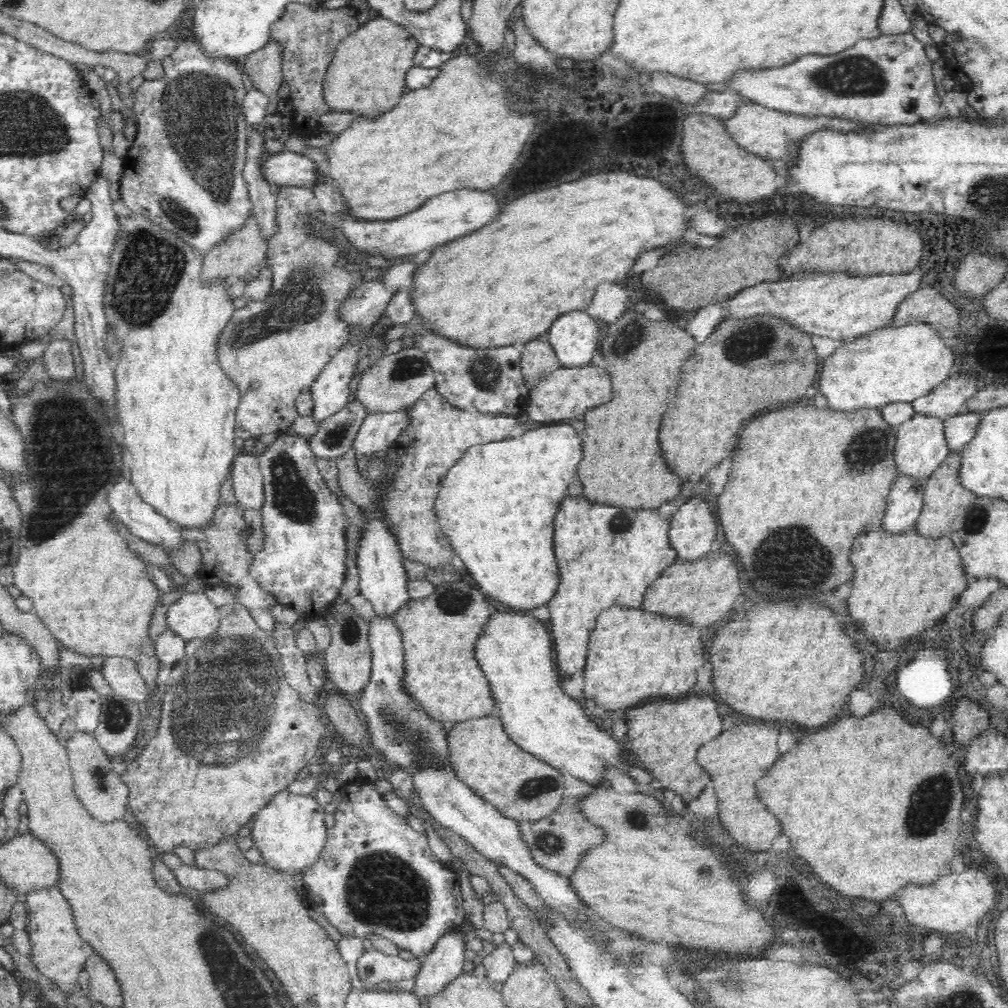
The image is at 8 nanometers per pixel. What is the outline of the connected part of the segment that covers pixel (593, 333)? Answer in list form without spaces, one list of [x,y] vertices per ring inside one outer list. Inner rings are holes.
[[[570,311],[560,315],[548,332],[562,366],[572,368],[592,364],[598,350],[598,320],[587,311]]]

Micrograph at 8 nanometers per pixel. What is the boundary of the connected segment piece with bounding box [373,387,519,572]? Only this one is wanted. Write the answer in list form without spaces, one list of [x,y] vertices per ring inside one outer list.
[[[436,387],[427,390],[407,410],[408,424],[400,431],[398,438],[390,445],[385,454],[385,464],[391,476],[384,476],[383,483],[375,482],[373,489],[373,508],[381,515],[381,520],[387,525],[387,529],[395,538],[403,559],[410,559],[414,562],[424,564],[427,568],[435,568],[440,572],[447,571],[447,561],[452,556],[450,540],[440,530],[434,512],[434,500],[438,498],[440,482],[446,476],[446,472],[464,456],[464,452],[472,446],[494,442],[494,440],[506,440],[512,434],[516,434],[512,428],[516,428],[518,420],[515,416],[508,415],[487,415],[484,413],[469,411],[455,407],[446,401]]]

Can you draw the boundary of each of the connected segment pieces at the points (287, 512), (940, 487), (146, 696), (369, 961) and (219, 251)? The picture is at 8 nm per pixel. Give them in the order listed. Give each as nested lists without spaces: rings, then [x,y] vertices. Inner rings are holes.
[[[280,433],[259,457],[266,493],[261,510],[264,547],[253,553],[249,566],[249,573],[260,588],[269,592],[276,603],[292,608],[294,614],[302,616],[306,623],[316,618],[326,618],[330,606],[334,606],[334,600],[340,597],[346,582],[346,526],[349,523],[344,505],[338,496],[328,489],[323,475],[319,472],[317,458],[309,442],[309,438],[301,435]]]
[[[952,451],[924,481],[923,508],[915,525],[922,535],[939,537],[950,534],[953,530],[954,519],[962,512],[966,512],[968,505],[977,497],[974,492],[965,488],[959,479],[961,462],[962,451]]]
[[[116,656],[106,658],[101,672],[115,694],[140,705],[151,699],[151,692],[133,660]]]
[[[376,948],[368,949],[358,960],[357,971],[363,985],[375,987],[384,981],[398,982],[414,978],[427,955],[404,960],[399,955],[386,954]]]
[[[253,216],[246,227],[226,241],[224,246],[218,246],[203,255],[202,284],[210,286],[214,280],[246,280],[250,272],[266,262],[268,246],[260,237],[260,227]]]

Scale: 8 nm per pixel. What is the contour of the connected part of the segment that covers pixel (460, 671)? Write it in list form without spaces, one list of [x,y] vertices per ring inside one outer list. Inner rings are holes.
[[[456,575],[446,576],[426,598],[411,599],[394,616],[406,653],[405,685],[435,719],[462,722],[496,712],[496,698],[476,657],[476,644],[492,618],[488,597]]]

